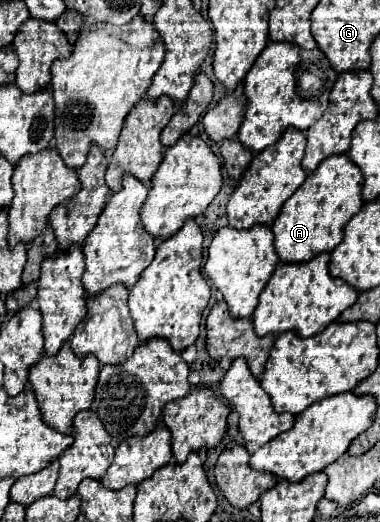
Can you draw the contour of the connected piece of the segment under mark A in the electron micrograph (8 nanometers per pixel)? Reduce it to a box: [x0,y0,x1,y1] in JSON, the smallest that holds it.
[271,154,363,264]

